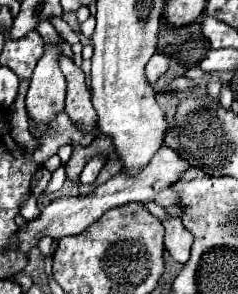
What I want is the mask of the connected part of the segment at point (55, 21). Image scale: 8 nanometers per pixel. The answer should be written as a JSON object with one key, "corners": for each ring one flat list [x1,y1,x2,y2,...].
{"corners":[[54,17,49,19,56,31,61,34,62,38,66,40,70,45,74,45,80,42,79,36,75,33,69,25,62,19,62,17]]}

